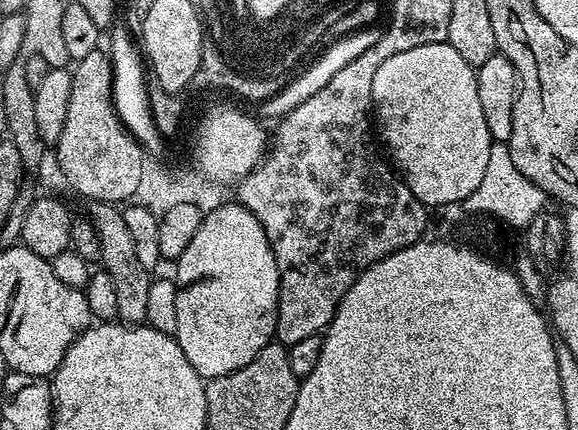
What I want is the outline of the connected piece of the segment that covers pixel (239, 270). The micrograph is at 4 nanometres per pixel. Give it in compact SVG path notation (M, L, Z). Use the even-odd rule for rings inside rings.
M229 200L206 213L199 224L199 232L195 232L191 244L183 248L183 256L176 258L175 266L175 281L179 287L175 296L175 337L179 348L183 348L183 356L191 360L191 368L195 368L202 379L218 378L243 368L243 364L251 364L261 349L274 341L281 277L267 232L248 206Z

